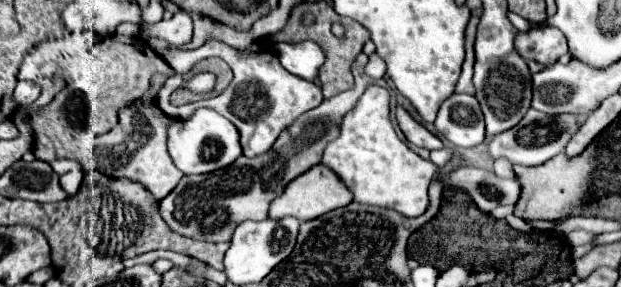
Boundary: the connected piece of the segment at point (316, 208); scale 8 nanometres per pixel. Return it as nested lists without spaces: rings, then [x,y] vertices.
[[[316,164],[308,172],[292,180],[292,184],[288,184],[288,188],[284,188],[284,192],[276,200],[272,200],[268,218],[282,220],[286,216],[294,216],[300,222],[308,222],[322,216],[324,212],[342,208],[350,202],[352,202],[352,194],[348,192],[348,188],[344,188],[344,184],[340,184],[340,178],[330,168],[324,168],[324,164]]]

